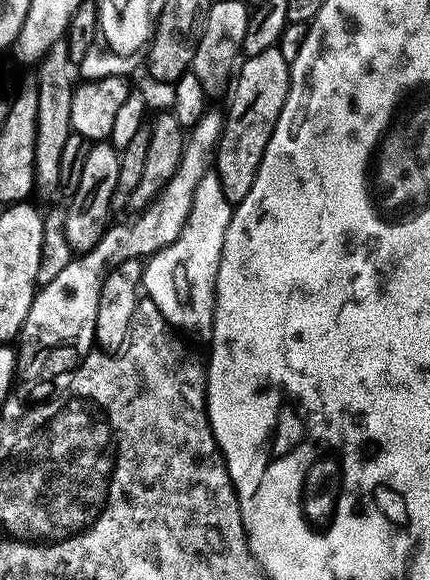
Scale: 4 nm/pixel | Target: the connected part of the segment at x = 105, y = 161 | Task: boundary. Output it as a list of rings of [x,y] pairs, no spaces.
[[[103,139],[97,143],[91,144],[90,150],[88,151],[88,159],[84,162],[84,171],[80,175],[80,187],[76,187],[76,191],[72,194],[69,194],[68,201],[70,201],[70,205],[68,204],[66,209],[66,234],[68,235],[68,241],[70,246],[74,248],[75,254],[84,254],[88,252],[90,249],[96,247],[98,241],[107,231],[108,226],[111,224],[110,220],[110,209],[112,210],[112,206],[114,205],[114,192],[116,191],[116,179],[120,179],[120,159],[118,158],[119,150],[115,149],[113,145],[110,144],[109,140]]]

